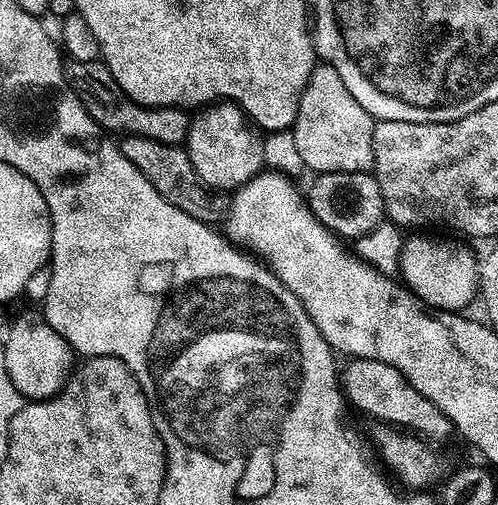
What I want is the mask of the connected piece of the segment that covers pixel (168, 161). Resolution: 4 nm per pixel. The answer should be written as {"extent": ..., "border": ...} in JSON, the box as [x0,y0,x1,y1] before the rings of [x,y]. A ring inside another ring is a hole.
{"extent":[118,136,230,224],"border":[[[124,136],[118,142],[121,152],[158,188],[158,192],[167,202],[174,204],[174,208],[182,208],[186,216],[194,216],[194,220],[216,224],[221,221],[222,216],[227,215],[230,209],[230,198],[227,193],[217,192],[200,181],[198,175],[194,172],[194,164],[190,164],[190,156],[183,145],[171,146],[162,144],[158,140],[149,138],[138,138],[135,136]],[[217,210],[217,211],[216,211]],[[220,213],[220,214],[219,214]]]}

